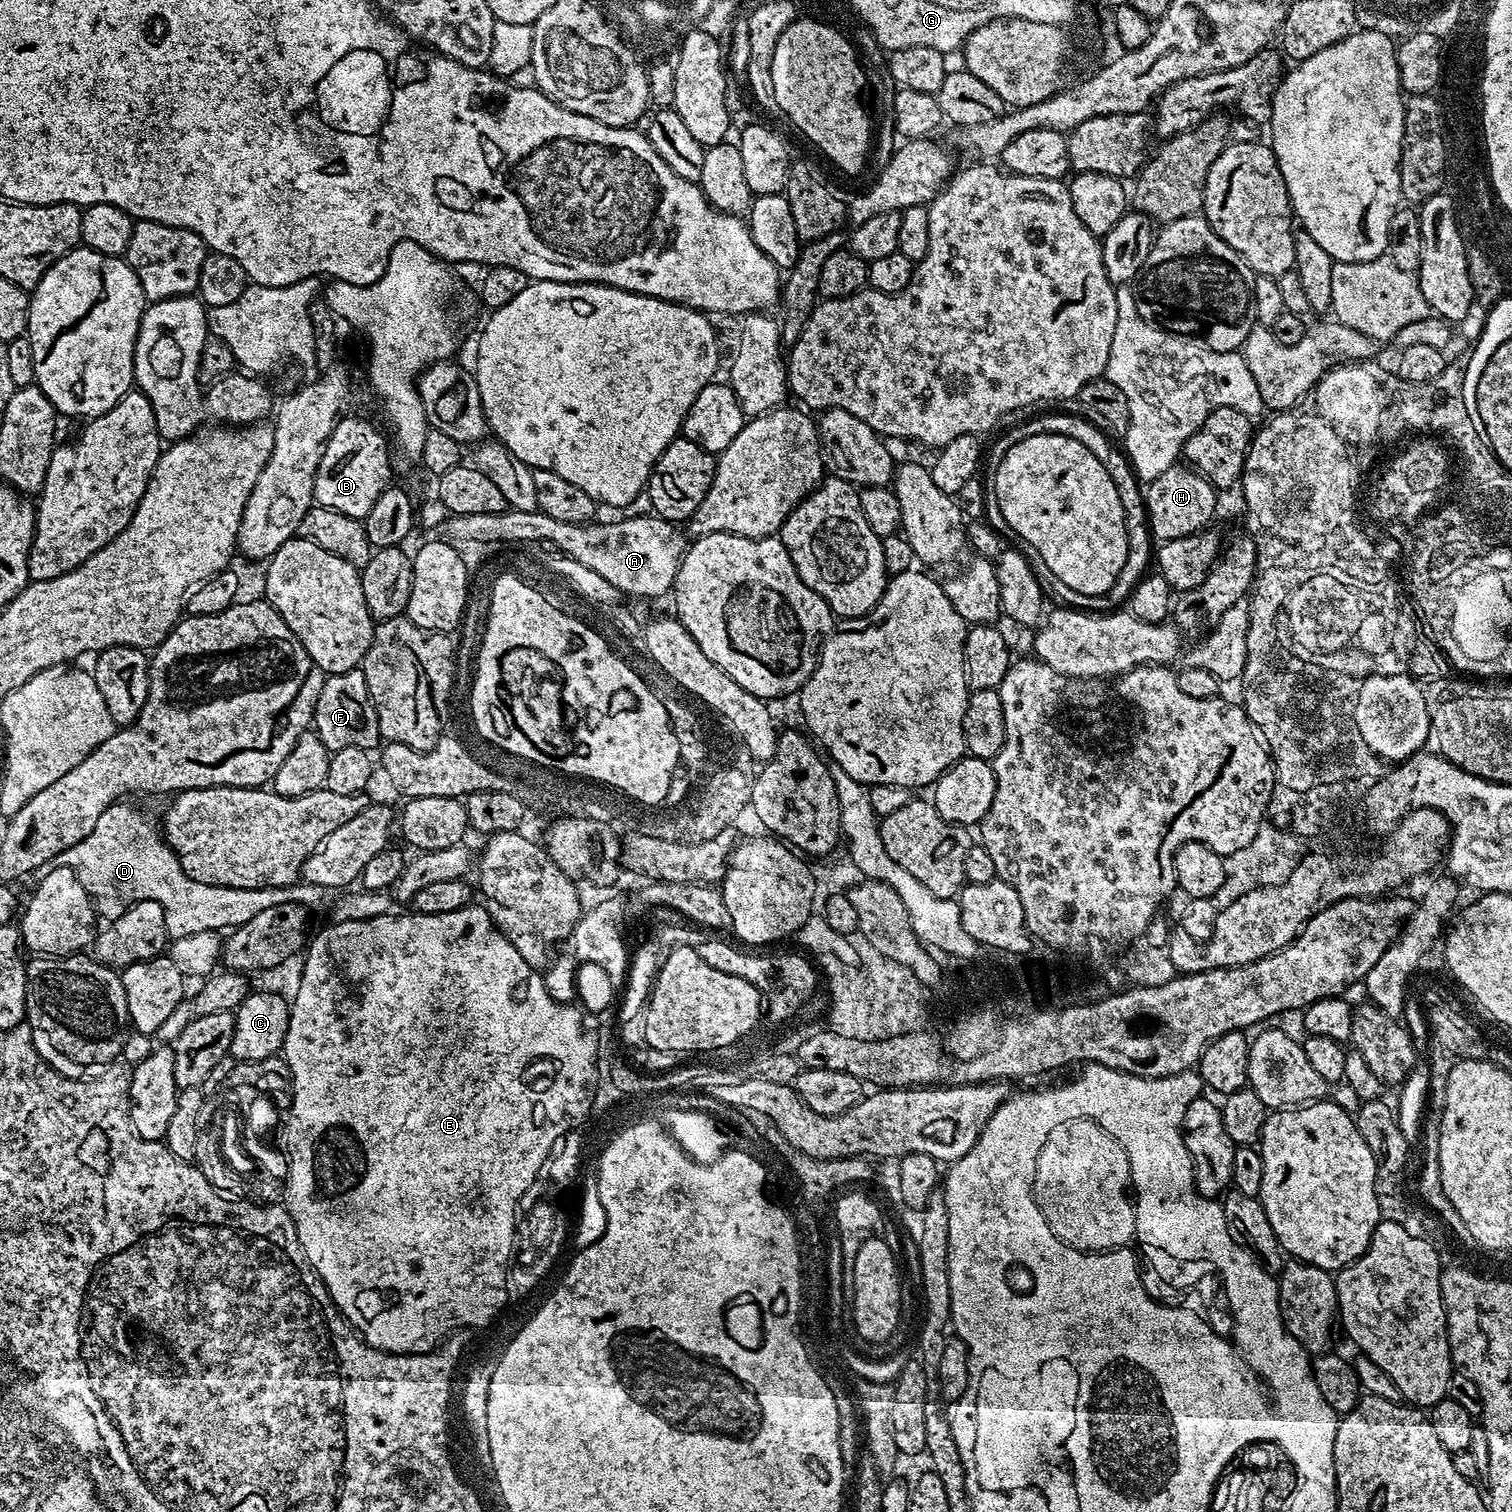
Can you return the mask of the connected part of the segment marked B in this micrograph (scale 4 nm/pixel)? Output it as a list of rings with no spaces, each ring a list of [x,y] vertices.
[[[345,415],[343,418],[336,421],[334,430],[330,434],[328,439],[328,445],[324,447],[324,453],[322,454],[322,462],[318,462],[318,474],[314,478],[314,500],[319,507],[329,508],[330,510],[338,510],[342,514],[346,514],[350,518],[355,520],[363,520],[366,514],[370,514],[370,506],[374,506],[374,502],[378,502],[378,494],[382,494],[390,485],[393,483],[392,480],[392,462],[388,458],[388,448],[390,452],[389,441],[380,434],[379,430],[368,421],[363,420],[360,416],[348,416]]]

